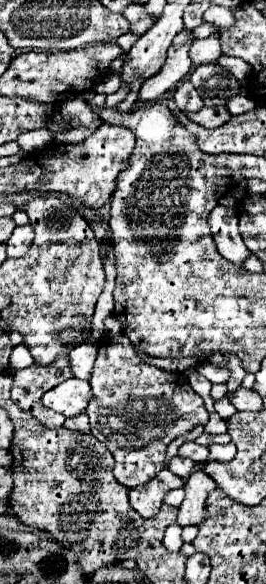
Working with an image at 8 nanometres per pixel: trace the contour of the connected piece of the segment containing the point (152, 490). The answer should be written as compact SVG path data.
M162 469L150 483L130 489L130 505L142 517L154 517L162 507L164 495L182 485L184 481L178 475L172 475L170 469Z

